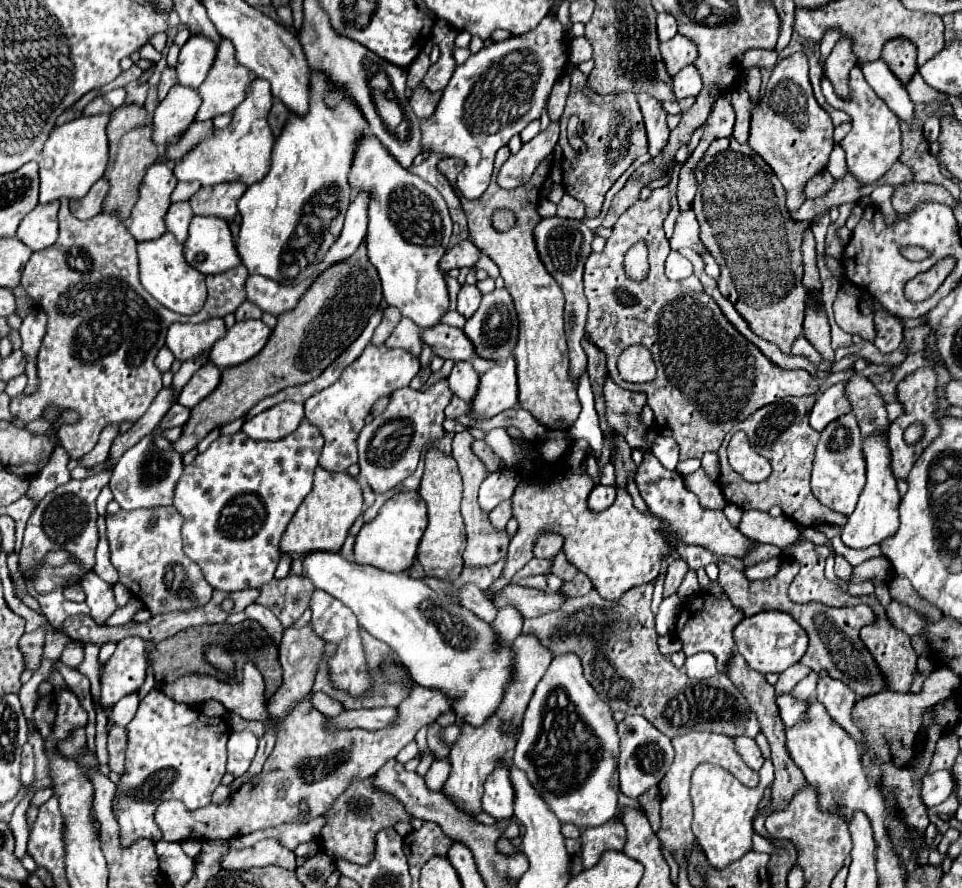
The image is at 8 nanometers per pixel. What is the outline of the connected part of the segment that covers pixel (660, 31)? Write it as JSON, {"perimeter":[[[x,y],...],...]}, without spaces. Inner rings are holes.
{"perimeter":[[[669,13],[657,15],[657,37],[659,41],[669,41],[673,35],[677,35],[677,21]]]}

